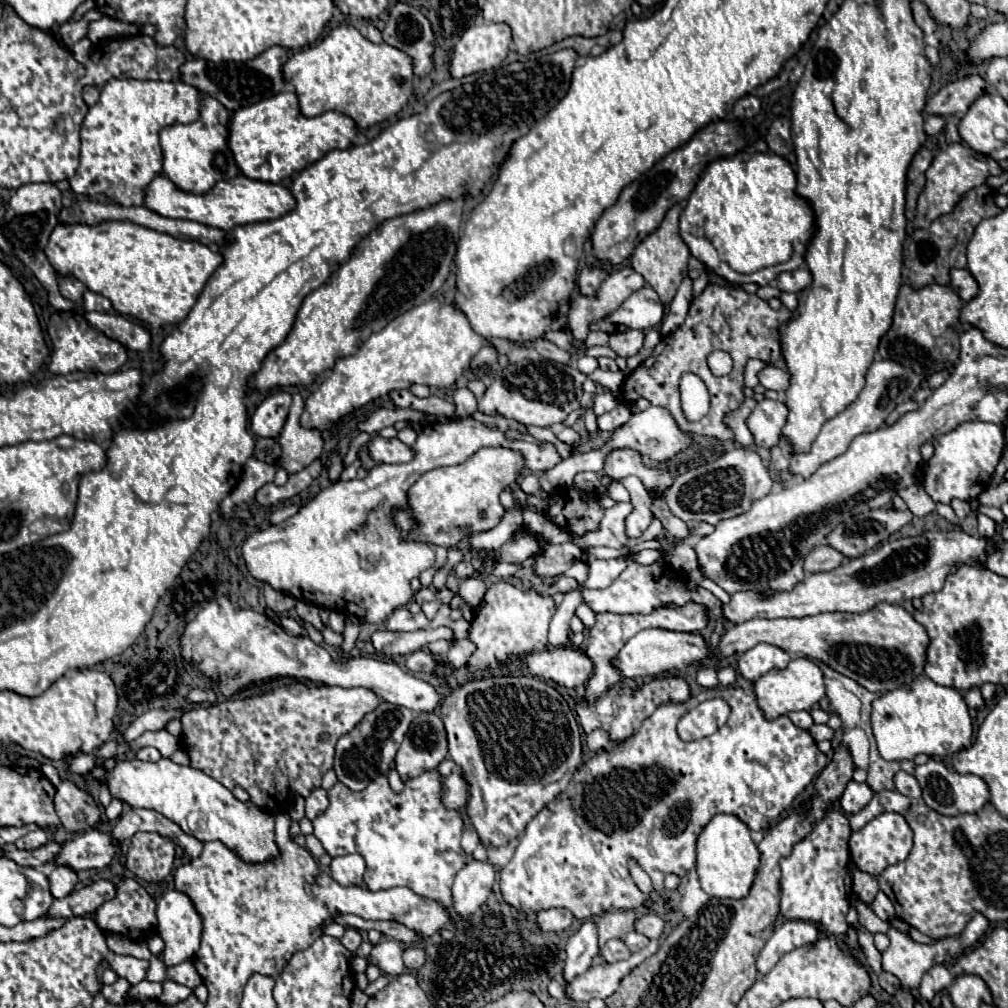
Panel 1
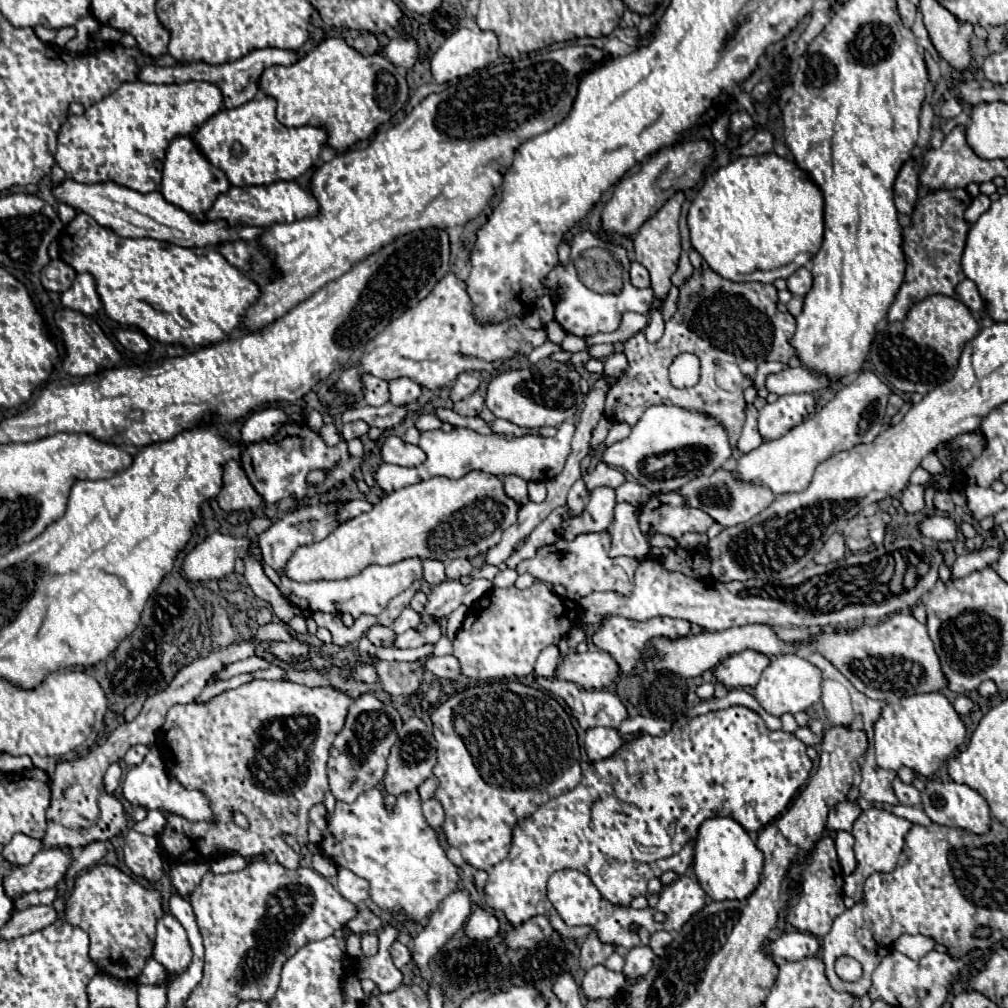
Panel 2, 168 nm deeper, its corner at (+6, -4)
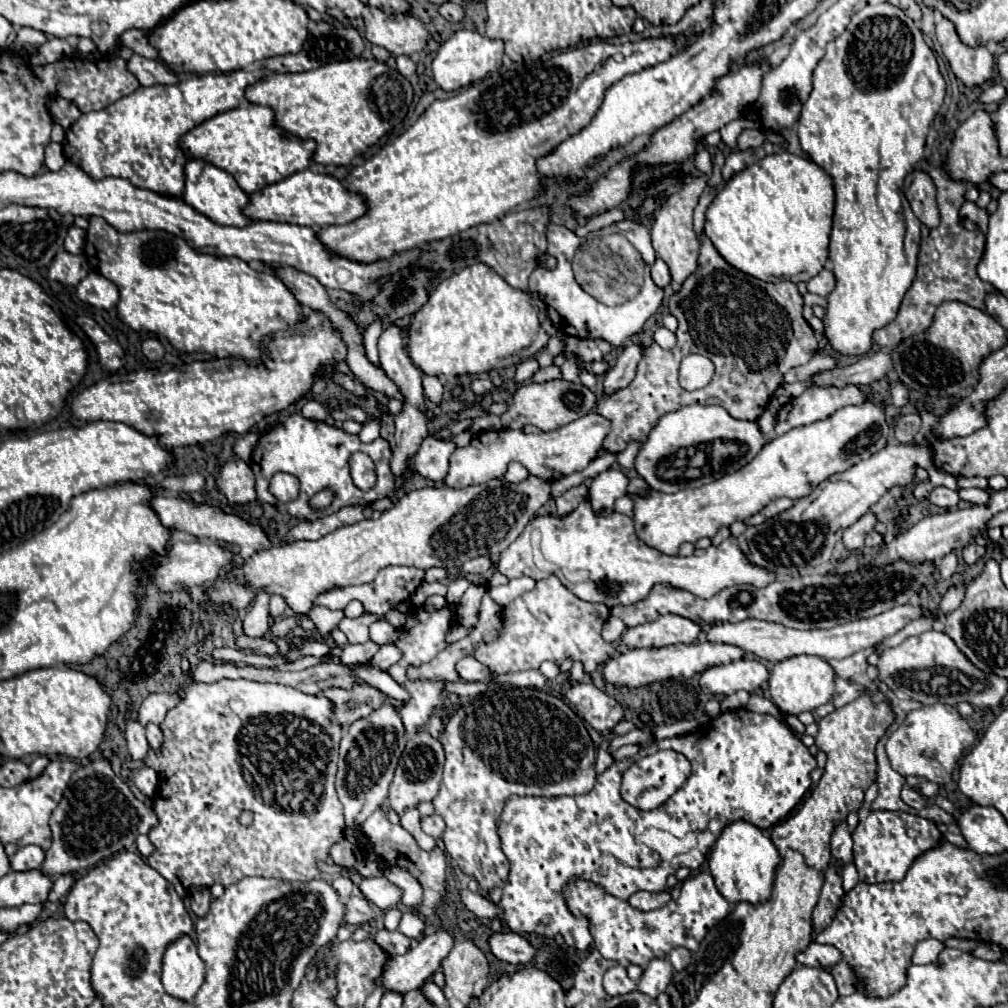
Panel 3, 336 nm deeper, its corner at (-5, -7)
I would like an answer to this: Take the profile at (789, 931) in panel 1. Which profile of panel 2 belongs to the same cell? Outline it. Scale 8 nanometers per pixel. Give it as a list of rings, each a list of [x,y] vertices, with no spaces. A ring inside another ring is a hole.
[[[791,931],[791,933],[783,933],[775,941],[769,941],[765,945],[765,951],[771,953],[773,957],[801,961],[805,957],[815,957],[819,953],[819,941],[811,933]]]

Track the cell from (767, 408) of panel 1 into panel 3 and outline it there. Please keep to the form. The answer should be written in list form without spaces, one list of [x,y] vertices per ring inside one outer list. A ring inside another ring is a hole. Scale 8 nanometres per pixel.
[[[856,386],[846,388],[808,388],[798,398],[792,398],[778,412],[776,434],[786,434],[790,428],[812,424],[834,414],[848,404],[862,404],[866,394]]]

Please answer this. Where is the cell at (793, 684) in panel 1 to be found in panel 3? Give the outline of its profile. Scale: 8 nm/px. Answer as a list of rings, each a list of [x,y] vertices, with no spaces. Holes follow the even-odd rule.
[[[790,656],[782,662],[776,662],[770,676],[770,696],[778,710],[786,714],[800,714],[806,710],[816,710],[818,706],[830,702],[834,694],[834,670],[832,666],[818,656]]]

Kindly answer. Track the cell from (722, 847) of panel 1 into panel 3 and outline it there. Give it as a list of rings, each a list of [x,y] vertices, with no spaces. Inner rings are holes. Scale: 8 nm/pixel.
[[[736,820],[730,822],[724,830],[722,836],[718,836],[712,852],[710,852],[710,872],[714,876],[718,892],[730,902],[766,902],[772,892],[772,882],[774,882],[774,872],[780,862],[778,850],[772,844],[770,838],[762,834],[760,828],[756,828],[750,822]]]

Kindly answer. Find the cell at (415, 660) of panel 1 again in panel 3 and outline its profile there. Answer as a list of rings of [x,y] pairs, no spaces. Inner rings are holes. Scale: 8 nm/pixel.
[[[466,656],[462,658],[458,664],[456,664],[456,672],[462,680],[466,682],[482,682],[482,680],[488,680],[490,678],[490,672],[486,666],[482,666],[476,658],[472,656]]]

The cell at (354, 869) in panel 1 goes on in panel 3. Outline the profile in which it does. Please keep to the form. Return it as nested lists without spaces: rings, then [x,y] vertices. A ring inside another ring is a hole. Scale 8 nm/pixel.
[[[386,876],[362,878],[360,892],[368,902],[376,904],[382,910],[394,908],[394,906],[400,904],[400,890],[390,880],[386,880]]]

